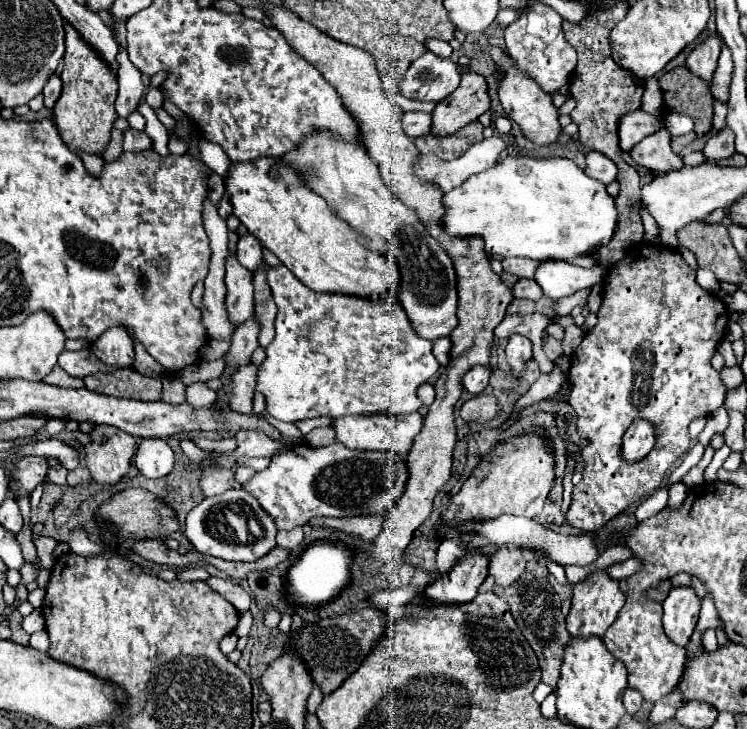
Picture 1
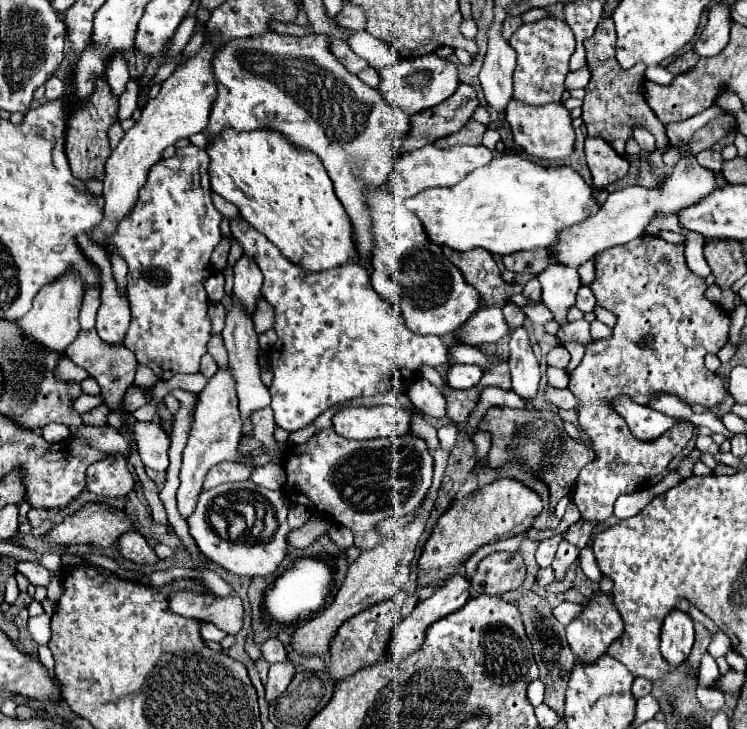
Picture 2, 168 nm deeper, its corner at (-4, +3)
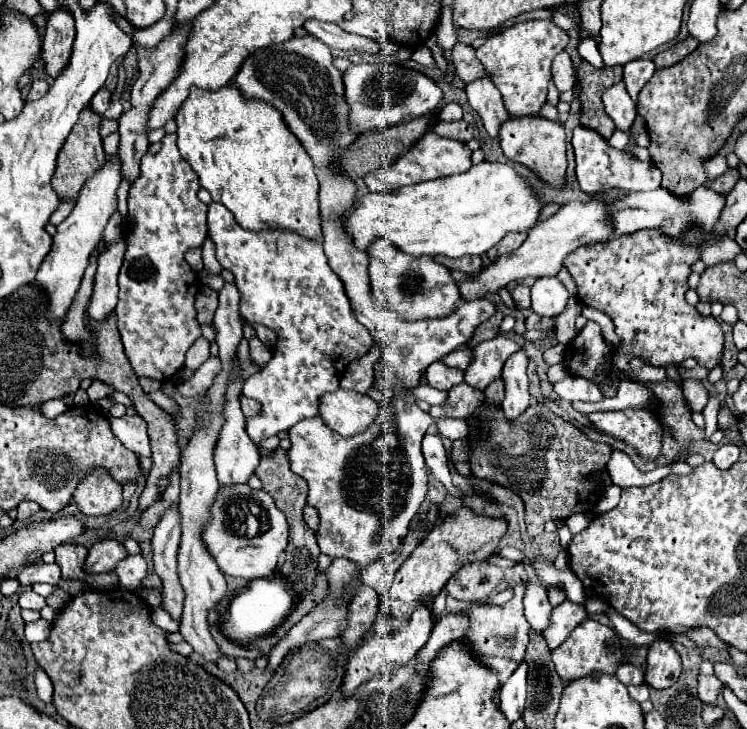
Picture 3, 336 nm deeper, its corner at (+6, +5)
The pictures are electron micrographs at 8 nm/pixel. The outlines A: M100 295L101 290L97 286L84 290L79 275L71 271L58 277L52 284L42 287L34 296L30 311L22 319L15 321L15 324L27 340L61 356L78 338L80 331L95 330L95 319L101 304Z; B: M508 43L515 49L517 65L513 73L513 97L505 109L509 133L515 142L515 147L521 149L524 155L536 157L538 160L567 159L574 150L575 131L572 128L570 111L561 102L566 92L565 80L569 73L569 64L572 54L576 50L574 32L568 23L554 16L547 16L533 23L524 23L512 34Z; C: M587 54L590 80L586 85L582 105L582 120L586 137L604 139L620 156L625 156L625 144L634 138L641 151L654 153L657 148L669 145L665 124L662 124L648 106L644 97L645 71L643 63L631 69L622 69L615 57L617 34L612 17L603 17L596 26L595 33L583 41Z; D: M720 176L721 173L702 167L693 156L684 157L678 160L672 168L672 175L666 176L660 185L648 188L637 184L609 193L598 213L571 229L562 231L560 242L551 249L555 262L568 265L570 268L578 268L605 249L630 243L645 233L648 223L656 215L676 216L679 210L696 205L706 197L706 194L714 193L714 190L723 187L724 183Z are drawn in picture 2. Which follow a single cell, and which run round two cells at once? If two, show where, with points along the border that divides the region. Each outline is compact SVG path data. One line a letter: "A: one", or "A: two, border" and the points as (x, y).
A: two, border (85, 290), (78, 311), (78, 323), (81, 330)
B: two, border (513, 97), (528, 104), (560, 102)
C: two, border (632, 137), (632, 131), (641, 126), (654, 137), (657, 147)
D: one

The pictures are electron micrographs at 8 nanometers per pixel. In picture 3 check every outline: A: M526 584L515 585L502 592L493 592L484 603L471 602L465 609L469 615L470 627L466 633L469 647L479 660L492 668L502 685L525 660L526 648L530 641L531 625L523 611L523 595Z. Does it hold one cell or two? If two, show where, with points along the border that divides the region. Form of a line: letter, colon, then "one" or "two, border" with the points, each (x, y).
A: two, border (513, 588), (512, 596), (505, 603), (484, 603)

